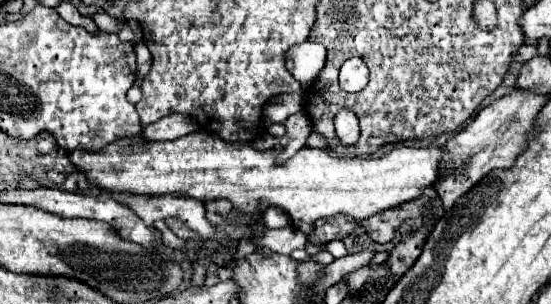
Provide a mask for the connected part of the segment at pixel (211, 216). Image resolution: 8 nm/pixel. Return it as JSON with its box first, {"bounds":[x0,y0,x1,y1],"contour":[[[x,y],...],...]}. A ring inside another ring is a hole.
{"bounds":[206,201,230,225],"contour":[[[206,201],[206,219],[212,225],[220,225],[228,213],[230,213],[230,203],[228,201]]]}

